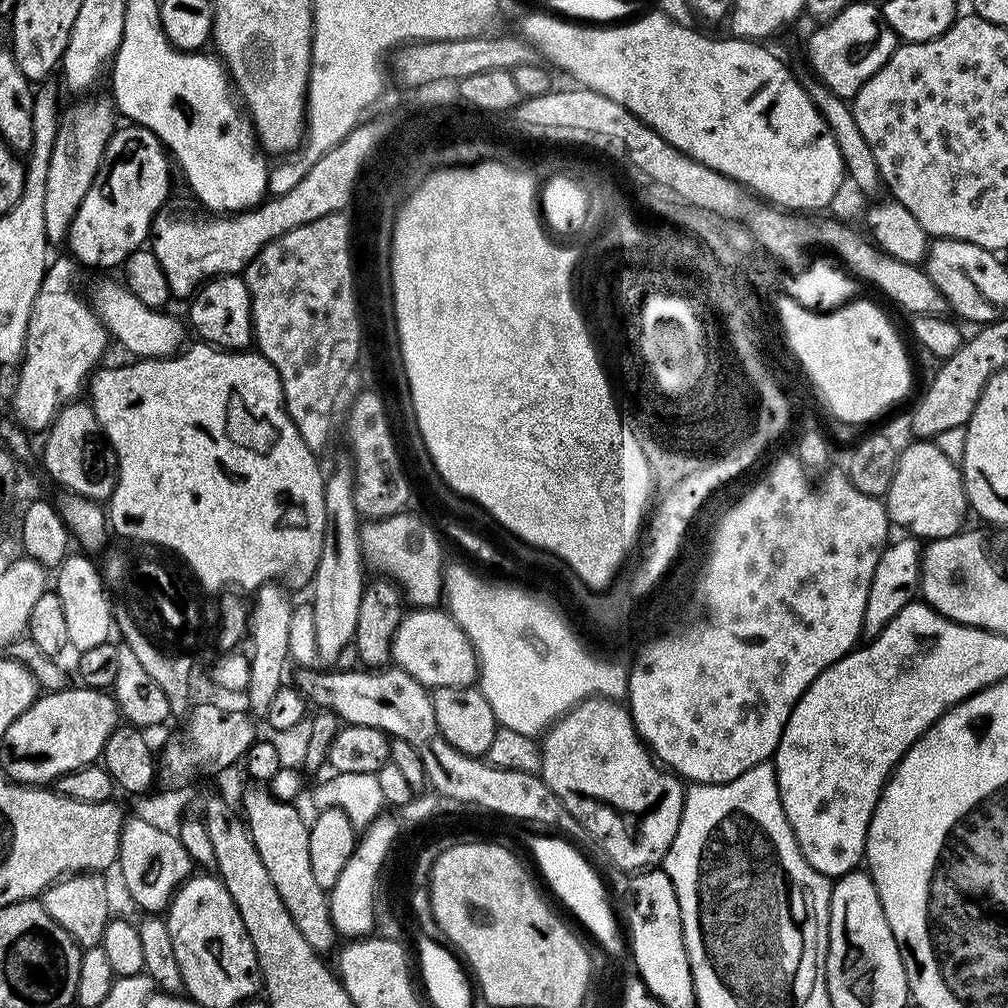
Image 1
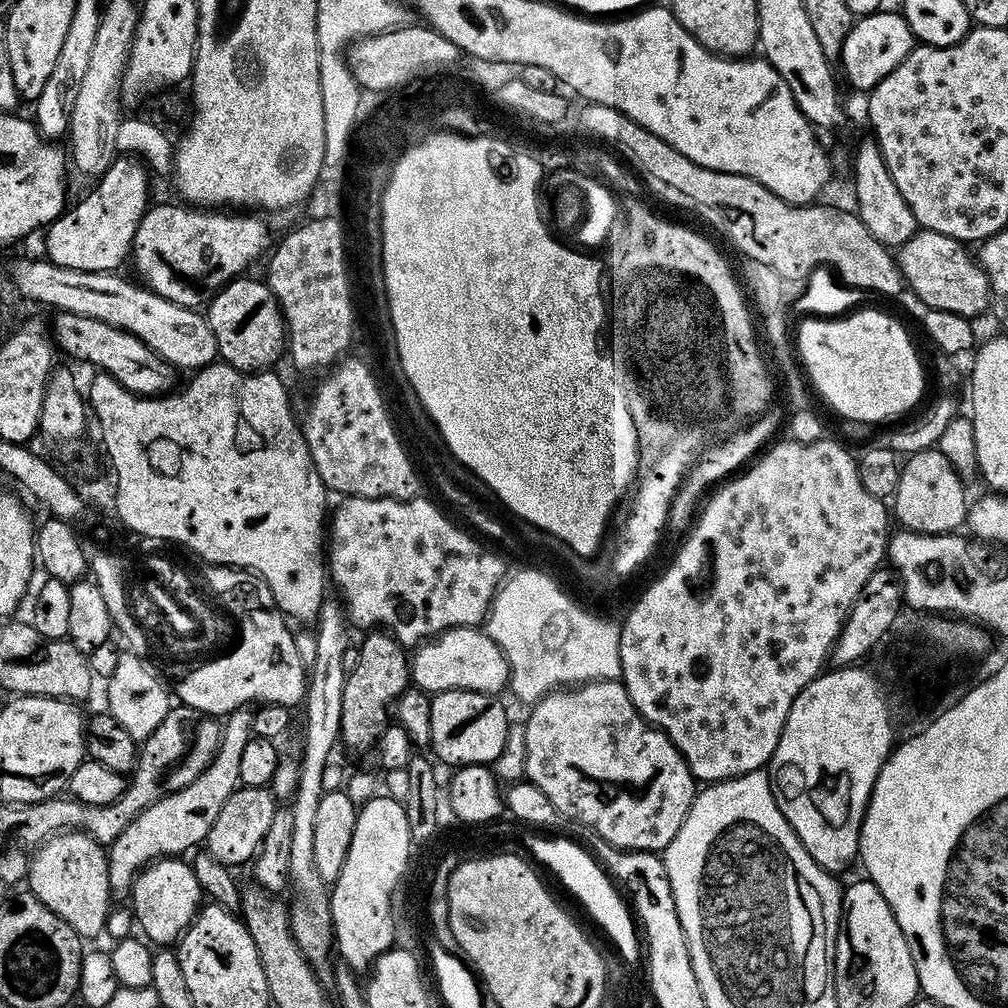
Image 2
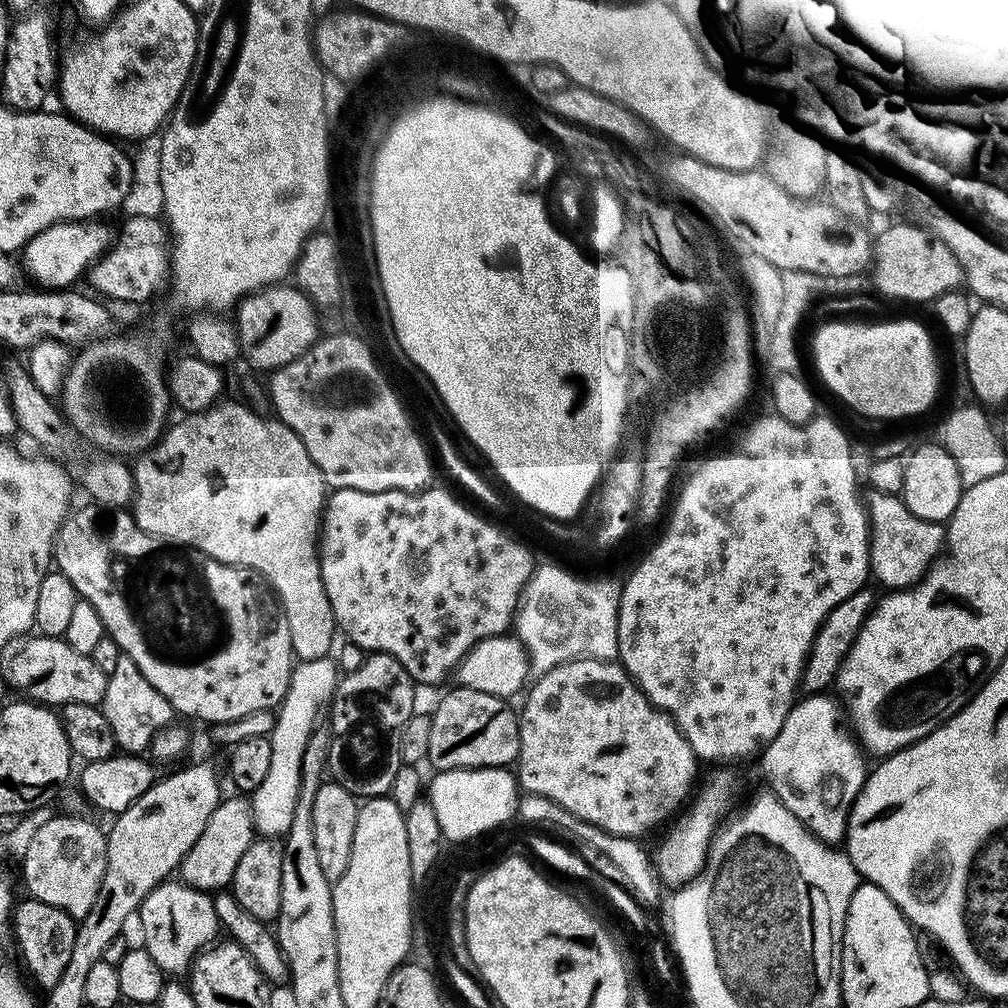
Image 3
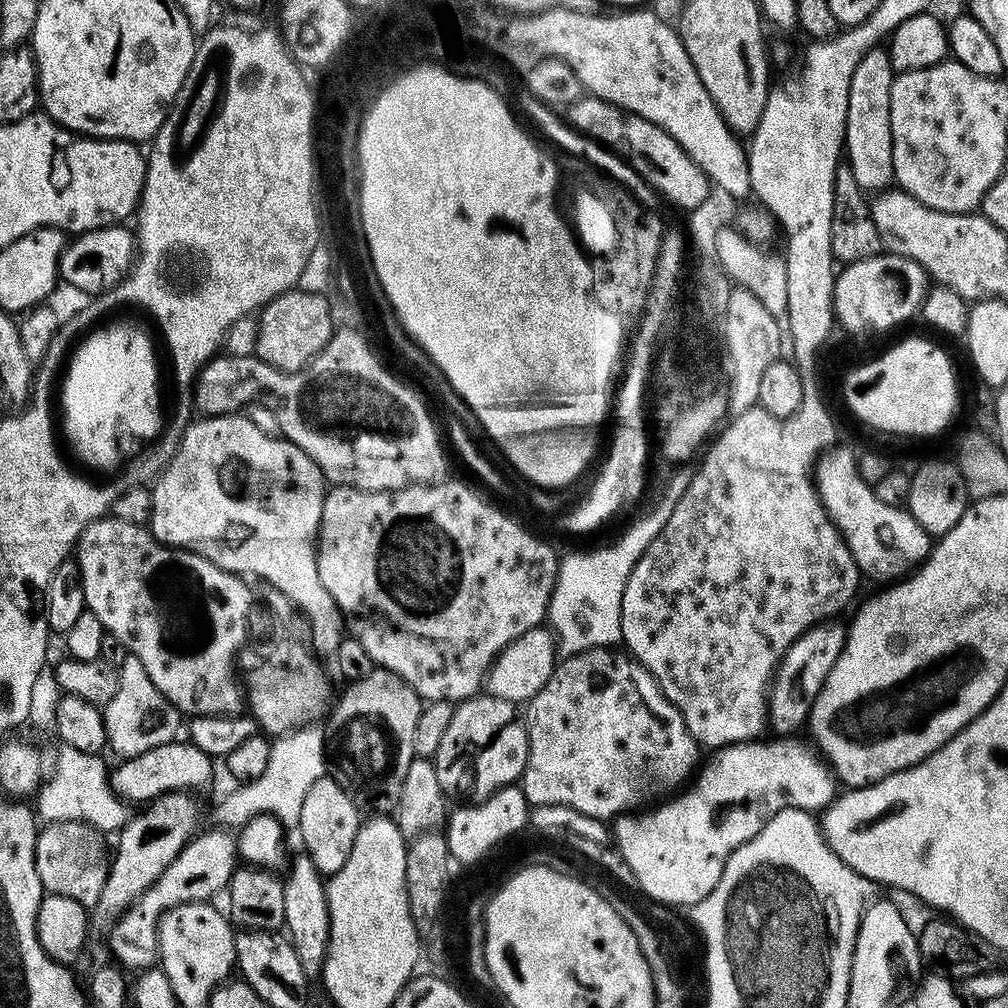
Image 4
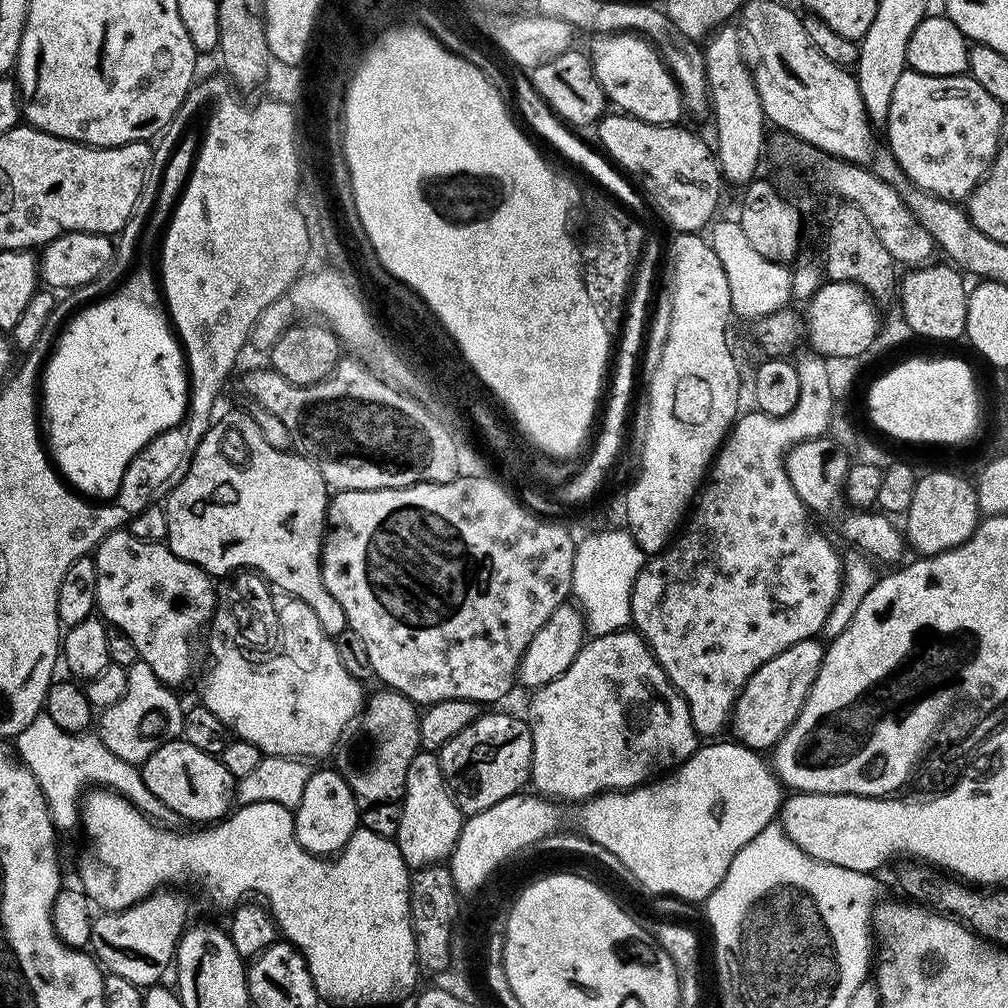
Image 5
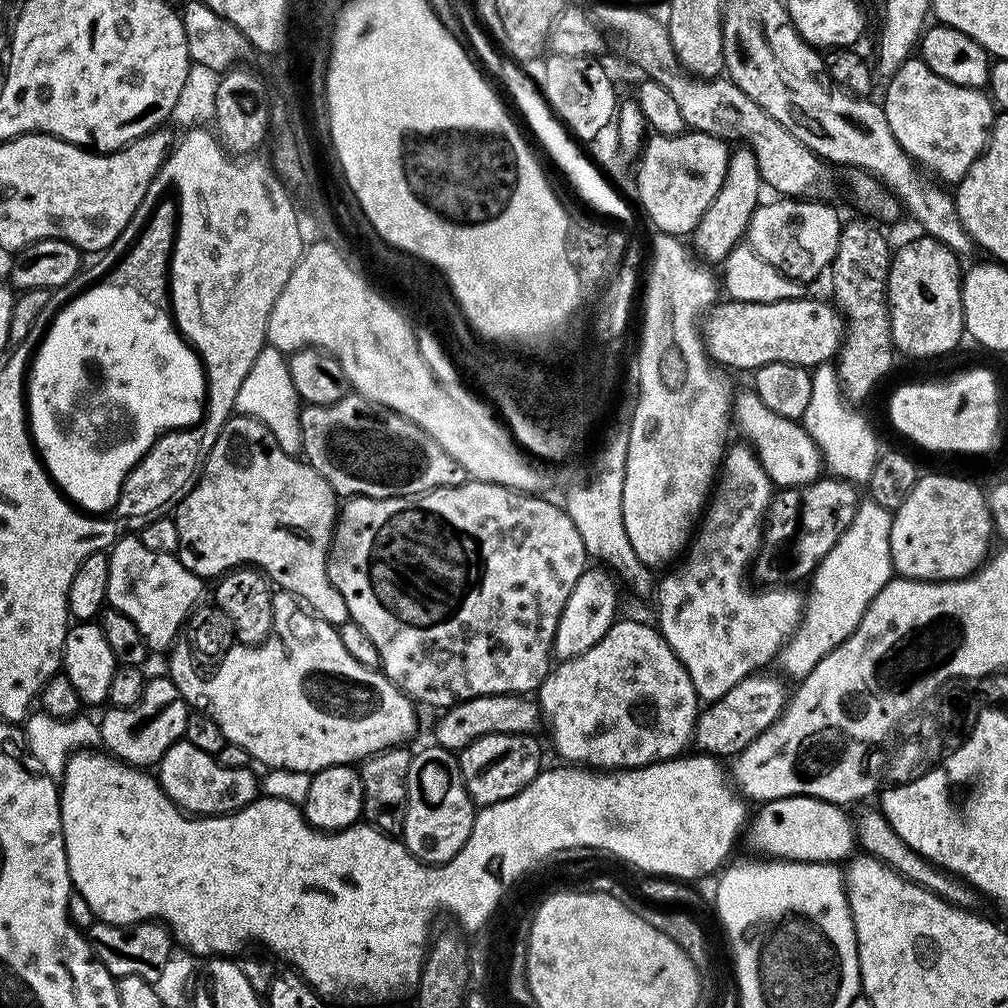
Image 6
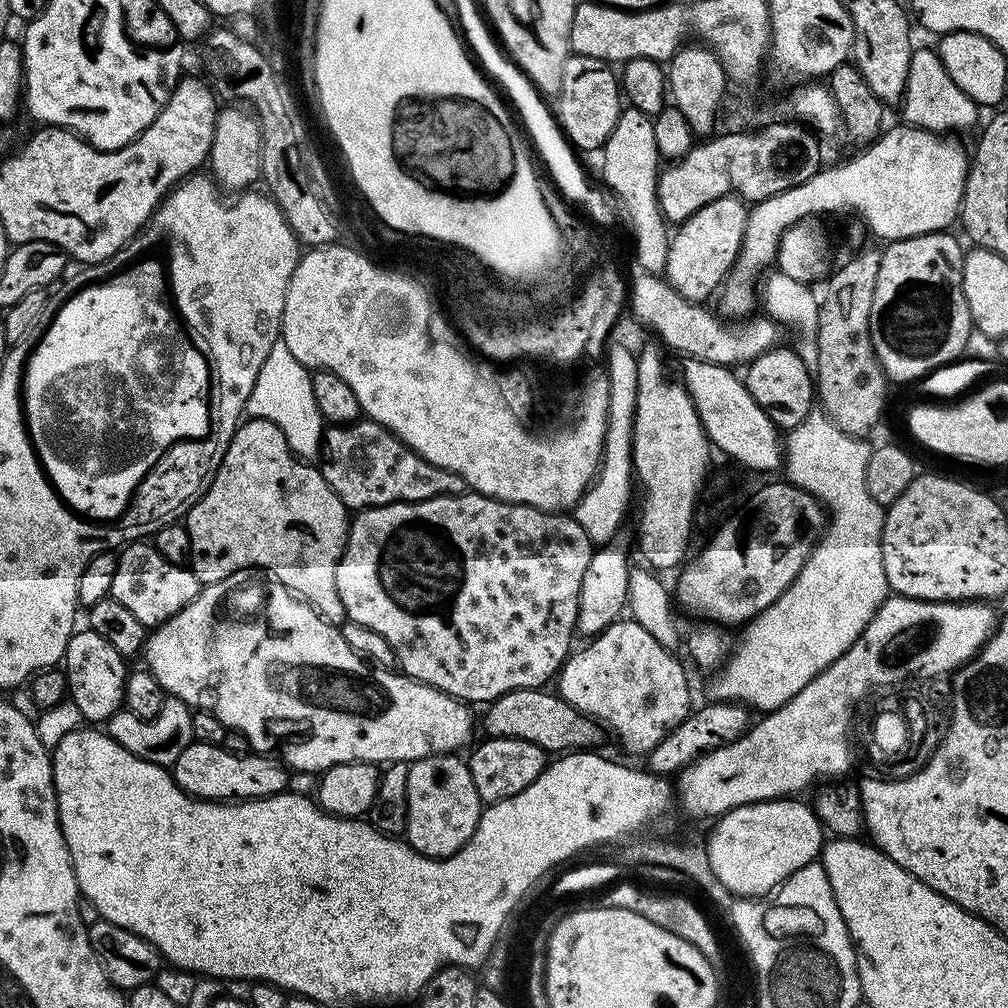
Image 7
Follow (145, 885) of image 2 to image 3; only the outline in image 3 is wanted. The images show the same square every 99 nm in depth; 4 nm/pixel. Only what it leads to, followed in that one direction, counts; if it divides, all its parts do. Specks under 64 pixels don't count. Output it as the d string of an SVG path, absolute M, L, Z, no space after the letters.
M183 882L159 884L142 902L138 913L144 931L143 948L172 978L180 978L191 969L193 960L221 935L220 919L214 910L212 896L207 891L192 888Z

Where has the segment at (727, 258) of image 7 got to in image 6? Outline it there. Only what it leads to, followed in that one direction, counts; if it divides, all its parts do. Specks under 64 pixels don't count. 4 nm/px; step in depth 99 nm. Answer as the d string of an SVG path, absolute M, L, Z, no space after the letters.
M747 146L737 148L740 149L737 152L735 149L729 155L726 178L722 182L718 194L714 194L714 202L710 202L706 214L702 214L702 218L698 222L696 231L690 236L690 244L695 255L704 262L712 262L708 260L723 262L727 258L736 245L747 237L752 212L762 203L762 197L760 197L762 181L755 155Z

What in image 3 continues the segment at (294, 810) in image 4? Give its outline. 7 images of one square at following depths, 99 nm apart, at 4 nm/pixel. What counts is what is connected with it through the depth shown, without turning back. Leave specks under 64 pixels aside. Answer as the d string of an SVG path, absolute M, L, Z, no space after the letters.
M331 655L313 660L301 660L293 667L290 686L284 695L284 702L276 712L274 730L268 737L270 742L270 770L262 786L250 794L255 831L261 837L283 837L294 822L294 810L298 806L298 790L302 782L302 756L313 732L318 727L316 719L320 707L327 705L336 692L336 685L342 673L337 661Z

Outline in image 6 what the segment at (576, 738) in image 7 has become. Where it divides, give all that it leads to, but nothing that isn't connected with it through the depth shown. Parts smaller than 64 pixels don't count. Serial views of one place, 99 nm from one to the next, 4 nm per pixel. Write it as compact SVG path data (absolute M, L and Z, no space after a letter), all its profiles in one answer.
M524 694L511 696L483 696L462 700L443 709L436 720L435 747L445 748L460 753L470 742L482 738L486 734L522 734L531 736L542 728L542 717L539 703Z

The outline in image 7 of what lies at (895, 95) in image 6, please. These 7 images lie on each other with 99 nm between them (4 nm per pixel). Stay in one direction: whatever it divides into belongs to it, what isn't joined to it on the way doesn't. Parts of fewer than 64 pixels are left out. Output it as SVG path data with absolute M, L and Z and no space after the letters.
M935 47L920 48L913 51L910 58L910 70L906 74L906 86L902 97L905 125L921 128L927 132L941 134L960 134L967 128L977 127L981 109L959 86L954 86L954 78L946 74L946 66L942 66L939 51Z

